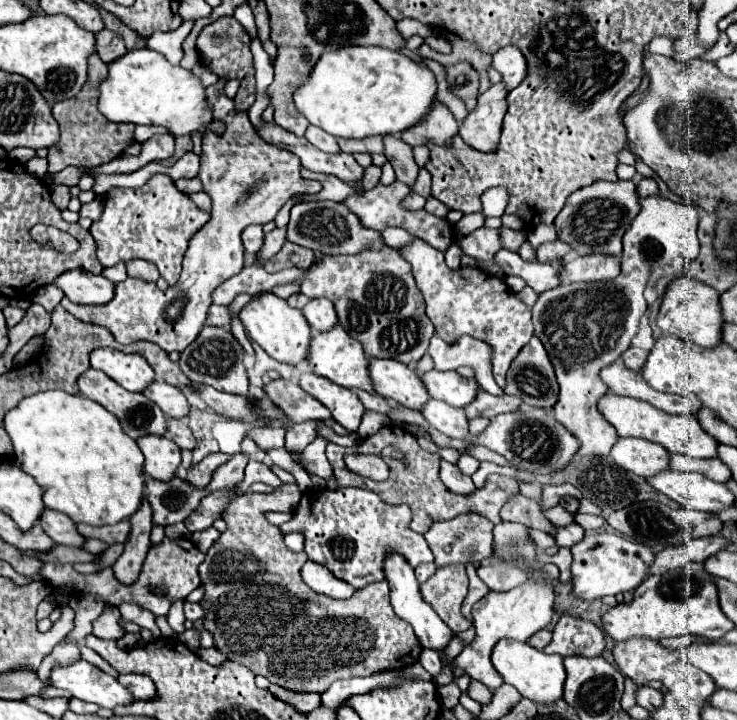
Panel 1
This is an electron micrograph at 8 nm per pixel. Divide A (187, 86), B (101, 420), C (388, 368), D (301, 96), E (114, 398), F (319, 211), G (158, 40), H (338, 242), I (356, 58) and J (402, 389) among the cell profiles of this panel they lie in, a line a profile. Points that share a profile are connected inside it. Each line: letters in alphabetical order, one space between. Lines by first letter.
A
B
C J
D I
E
F H
G

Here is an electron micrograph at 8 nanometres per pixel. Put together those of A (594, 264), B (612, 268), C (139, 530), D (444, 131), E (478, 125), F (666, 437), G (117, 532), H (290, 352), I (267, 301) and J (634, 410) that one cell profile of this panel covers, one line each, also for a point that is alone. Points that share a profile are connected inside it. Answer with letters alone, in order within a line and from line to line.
A B
C
D
E
F J
G
H I

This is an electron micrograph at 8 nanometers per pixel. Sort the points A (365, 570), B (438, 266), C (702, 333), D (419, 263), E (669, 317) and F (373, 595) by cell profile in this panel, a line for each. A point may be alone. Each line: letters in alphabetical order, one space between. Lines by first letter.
A
B D
C E
F

